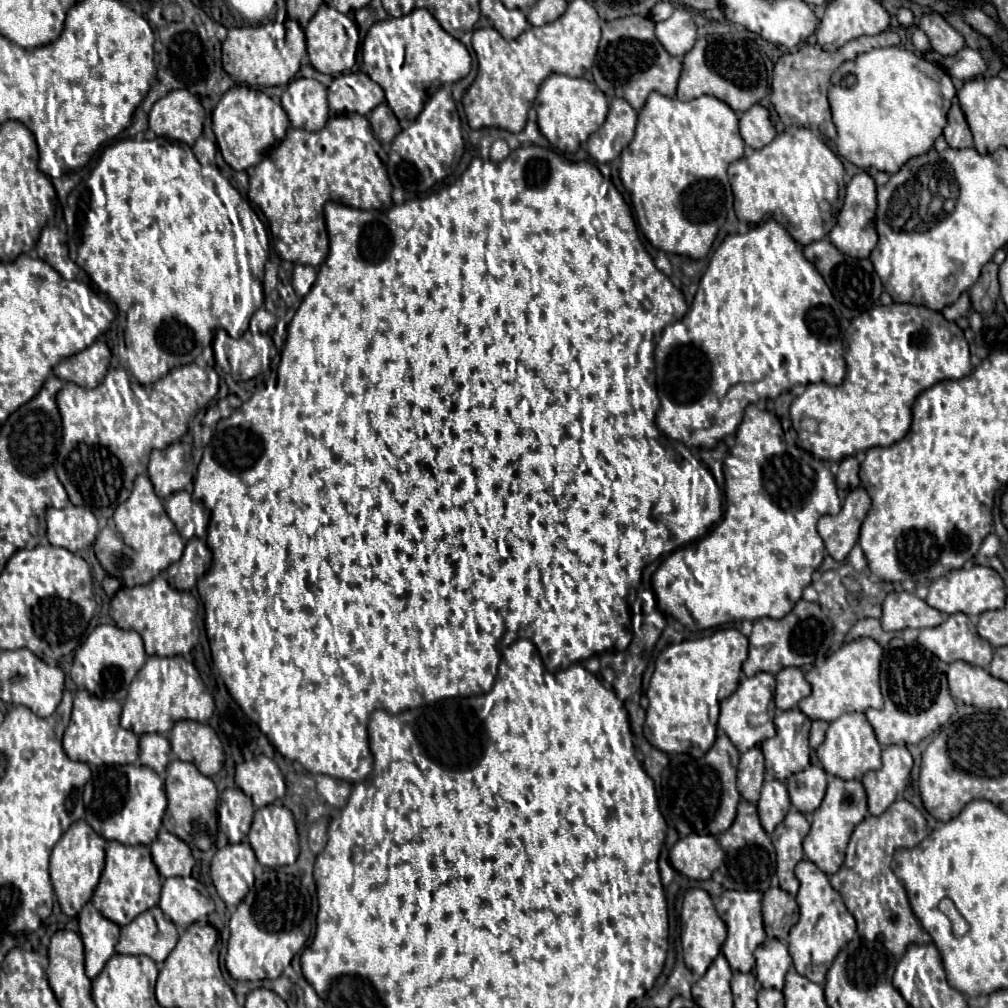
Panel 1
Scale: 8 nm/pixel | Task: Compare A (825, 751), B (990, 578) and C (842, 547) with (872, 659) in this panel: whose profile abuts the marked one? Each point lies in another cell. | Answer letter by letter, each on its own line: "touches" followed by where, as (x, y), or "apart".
A: touches (847, 713)
B: apart
C: apart

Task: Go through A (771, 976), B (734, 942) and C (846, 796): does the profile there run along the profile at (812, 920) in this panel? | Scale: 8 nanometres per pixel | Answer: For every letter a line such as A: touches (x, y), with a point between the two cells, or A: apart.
A: touches (789, 954)
B: apart
C: touches (817, 866)

